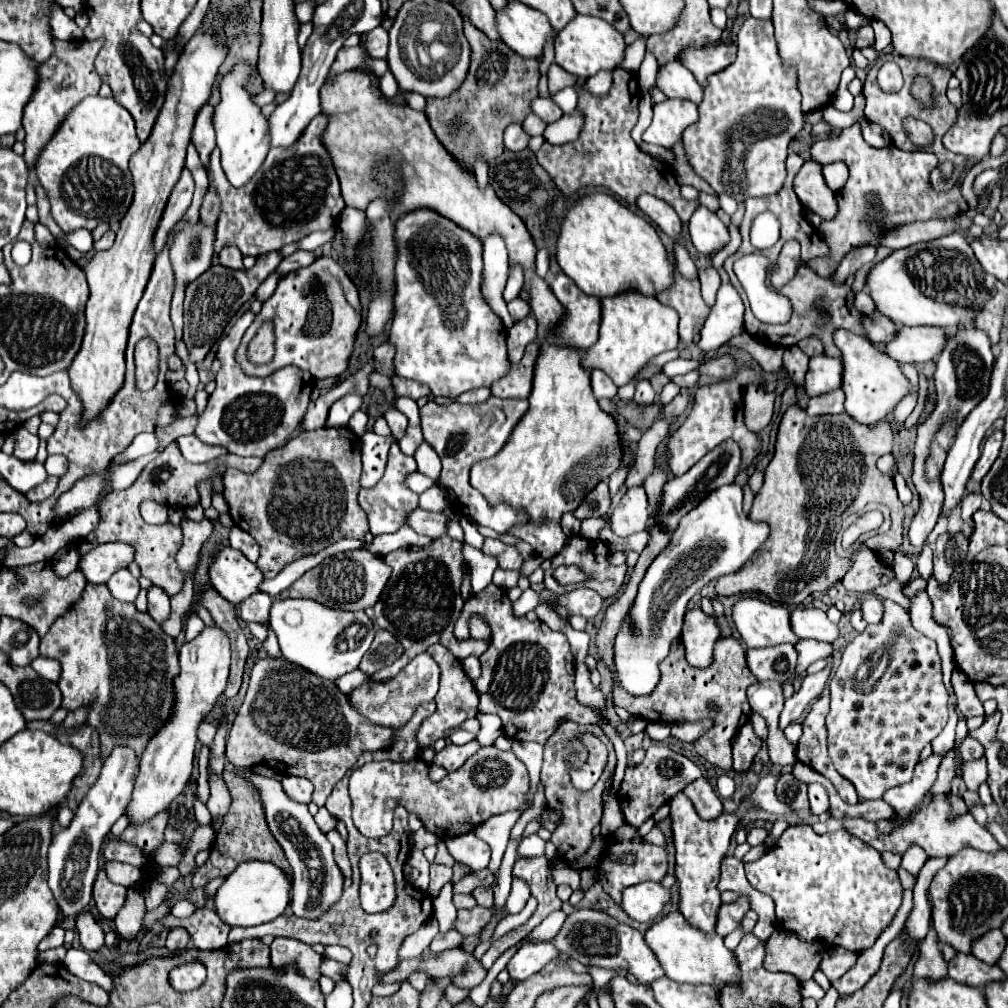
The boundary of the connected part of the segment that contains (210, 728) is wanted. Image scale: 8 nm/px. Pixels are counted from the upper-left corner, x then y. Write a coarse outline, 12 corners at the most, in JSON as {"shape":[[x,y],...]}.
{"shape":[[206,722],[198,726],[198,740],[210,746],[216,726]]}

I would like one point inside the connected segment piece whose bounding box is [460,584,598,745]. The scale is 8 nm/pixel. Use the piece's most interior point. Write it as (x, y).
(527, 678)

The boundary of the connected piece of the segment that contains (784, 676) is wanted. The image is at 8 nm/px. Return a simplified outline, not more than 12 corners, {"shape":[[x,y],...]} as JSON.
{"shape":[[792,644],[748,648],[758,680],[784,684],[794,676]]}

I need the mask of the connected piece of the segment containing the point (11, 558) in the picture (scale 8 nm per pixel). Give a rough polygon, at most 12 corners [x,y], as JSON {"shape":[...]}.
{"shape":[[98,506],[52,524],[32,546],[8,548],[4,566],[50,560],[86,538],[100,522]]}

